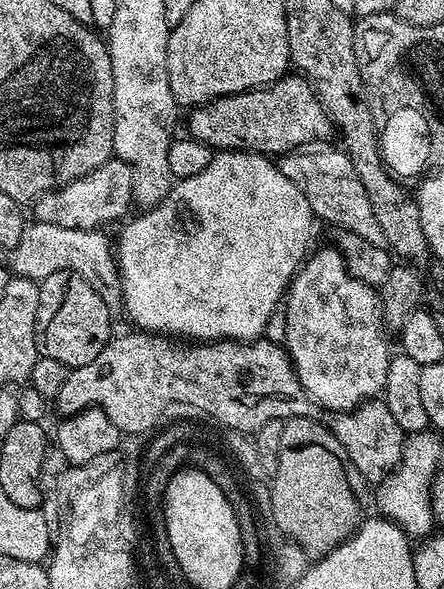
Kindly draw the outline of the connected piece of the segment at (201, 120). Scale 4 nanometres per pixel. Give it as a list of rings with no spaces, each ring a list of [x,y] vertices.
[[[293,72],[269,86],[241,90],[192,107],[188,111],[188,137],[212,146],[214,151],[248,150],[254,154],[280,156],[308,147],[331,134],[329,114],[317,99],[308,78]]]

